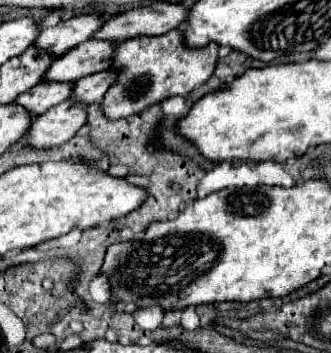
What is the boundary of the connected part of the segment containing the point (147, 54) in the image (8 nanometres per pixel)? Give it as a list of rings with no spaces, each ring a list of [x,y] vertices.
[[[170,30],[162,36],[138,36],[124,40],[116,46],[112,64],[108,68],[116,72],[116,82],[104,94],[100,108],[106,118],[120,120],[138,114],[170,96],[186,96],[212,76],[216,58],[216,44],[208,44],[204,48],[186,48],[180,30]]]

